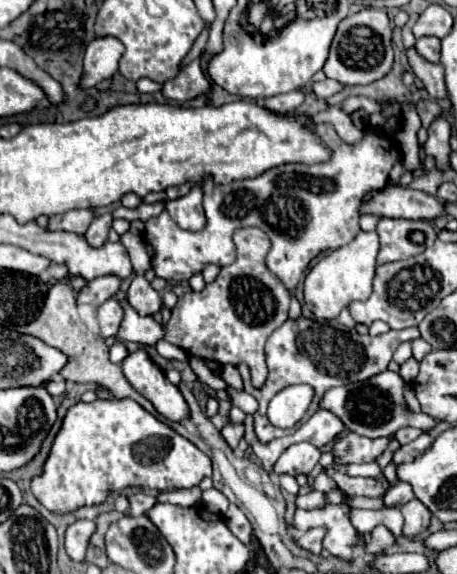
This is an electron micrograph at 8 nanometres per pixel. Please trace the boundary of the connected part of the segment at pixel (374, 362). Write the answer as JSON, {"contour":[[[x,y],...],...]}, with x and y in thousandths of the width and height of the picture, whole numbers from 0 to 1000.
{"contour":[[[665,551],[639,557],[630,554],[582,596],[582,617],[586,617],[586,662],[582,669],[565,679],[551,672],[547,666],[547,648],[543,648],[543,638],[538,634],[521,634],[521,648],[534,662],[534,679],[543,686],[551,686],[569,711],[565,718],[556,721],[556,749],[560,749],[560,760],[569,763],[569,770],[591,770],[600,763],[613,763],[613,760],[626,760],[635,749],[617,749],[617,746],[604,746],[586,735],[582,728],[582,707],[586,700],[595,697],[600,686],[608,686],[617,676],[626,672],[639,672],[639,669],[678,669],[687,672],[691,679],[691,690],[665,725],[665,732],[674,732],[691,714],[696,714],[696,704],[700,697],[709,693],[709,686],[722,679],[722,676],[735,676],[735,672],[757,672],[757,669],[779,669],[779,666],[792,666],[792,662],[805,662],[832,648],[840,648],[858,627],[858,617],[862,610],[888,596],[888,592],[906,592],[915,589],[919,578],[915,571],[884,571],[884,575],[853,575],[845,582],[832,582],[832,585],[788,585],[775,571],[770,575],[740,575],[740,571],[726,571],[718,568],[713,561],[691,561],[691,557],[674,557]]]}

